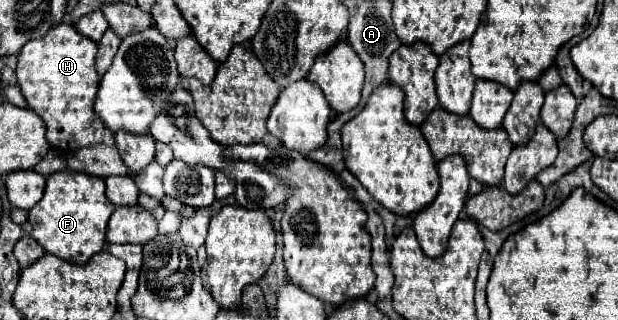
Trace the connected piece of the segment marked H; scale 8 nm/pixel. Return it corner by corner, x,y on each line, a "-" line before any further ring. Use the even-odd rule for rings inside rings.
61,23
45,37
29,41
17,55
17,85
27,105
45,121
47,141
55,149
81,149
95,143
113,145
113,131
101,123
93,109
99,75
95,69
97,43
75,31
73,25

